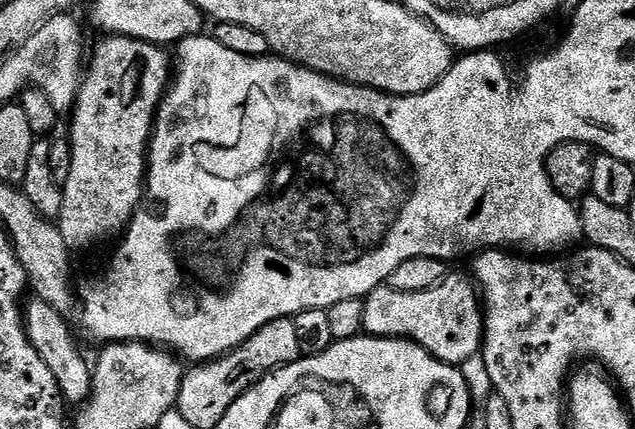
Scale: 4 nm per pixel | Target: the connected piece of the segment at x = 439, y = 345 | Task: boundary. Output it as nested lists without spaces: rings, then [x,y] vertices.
[[[449,272],[442,283],[438,283],[438,287],[430,287],[430,291],[394,291],[394,287],[386,283],[378,286],[363,298],[363,332],[370,337],[412,341],[434,355],[434,359],[462,367],[466,359],[481,352],[484,343],[482,297],[473,278],[464,273]]]

